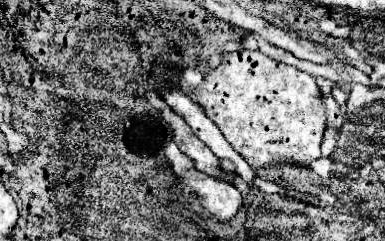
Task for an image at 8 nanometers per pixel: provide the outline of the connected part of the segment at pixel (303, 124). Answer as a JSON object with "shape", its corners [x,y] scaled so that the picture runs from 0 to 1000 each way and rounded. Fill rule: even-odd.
{"shape":[[[631,199],[584,224],[569,274],[538,290],[527,349],[506,365],[506,407],[532,440],[532,473],[569,523],[595,598],[652,689],[688,697],[735,664],[808,689],[813,664],[839,647],[849,481],[839,390],[808,307]],[[595,290],[626,299],[616,324],[600,324],[605,357]]]}

